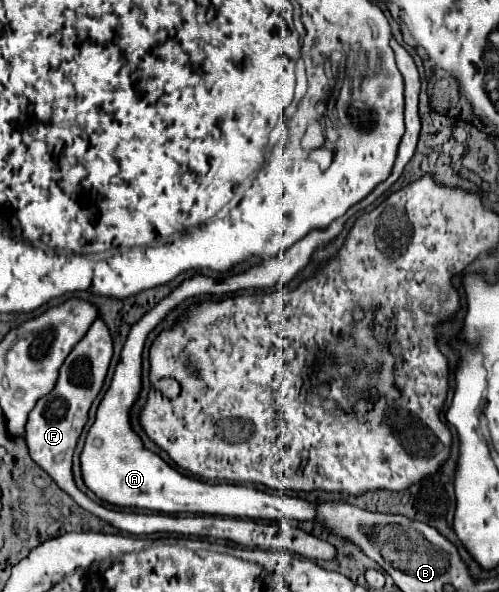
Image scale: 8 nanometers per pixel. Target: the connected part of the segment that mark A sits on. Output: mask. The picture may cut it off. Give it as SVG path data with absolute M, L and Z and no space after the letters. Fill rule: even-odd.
M394 39L390 41L390 47L394 49L396 55L396 65L404 77L406 83L406 133L398 145L398 155L394 161L394 169L390 173L390 177L386 181L382 181L366 199L362 199L362 203L356 203L354 207L350 207L346 211L346 215L334 219L326 229L312 229L306 237L302 237L298 243L294 243L288 251L282 251L282 255L270 257L238 275L230 275L222 281L214 281L212 277L206 275L194 275L186 281L182 281L176 289L172 289L170 295L166 295L158 305L154 305L138 323L134 323L134 327L130 329L130 335L124 343L122 355L120 355L120 363L116 365L114 371L114 379L110 383L110 389L106 391L98 411L96 411L96 421L90 427L90 433L86 437L82 455L80 455L80 471L82 471L82 479L84 485L96 493L102 501L118 505L118 507L134 507L134 509L150 510L152 512L161 513L206 513L206 515L228 515L228 517L248 517L248 519L278 521L280 519L296 519L296 521L316 521L318 519L318 511L314 503L308 503L306 499L298 499L298 497L288 497L288 495L270 495L266 491L254 489L254 487L246 487L233 483L216 483L210 484L200 479L190 479L180 475L176 469L172 469L162 457L158 457L156 453L150 453L144 449L140 437L132 431L130 427L130 419L128 419L128 411L134 405L134 401L138 399L138 393L142 389L142 381L140 381L140 361L142 361L142 349L144 349L144 341L146 335L164 319L164 315L168 311L172 311L178 303L182 303L188 297L196 297L196 295L226 295L232 291L240 291L240 289L268 289L268 287L276 287L280 283L290 281L302 267L308 265L312 253L316 251L316 247L320 243L328 243L332 241L344 227L346 219L362 209L366 209L370 203L374 203L384 191L388 191L392 187L392 183L400 177L404 165L412 159L416 143L418 143L418 135L420 135L420 117L418 117L418 93L420 93L420 75L418 69L414 65L414 59L408 55L408 51L398 45Z

